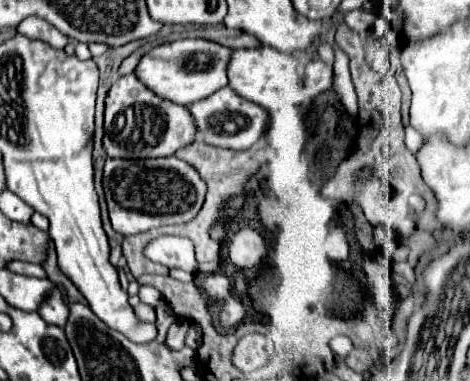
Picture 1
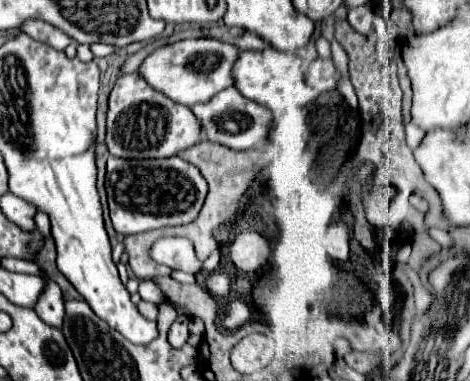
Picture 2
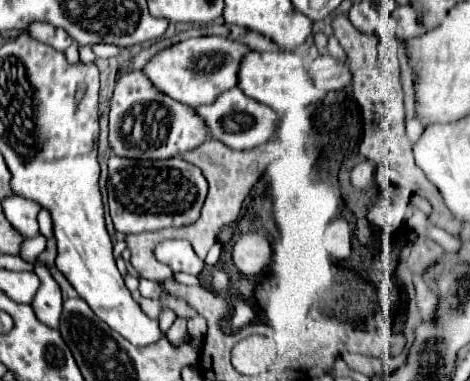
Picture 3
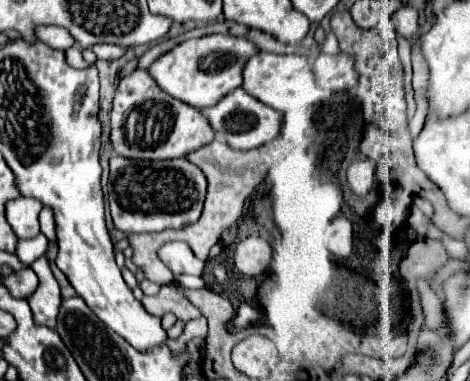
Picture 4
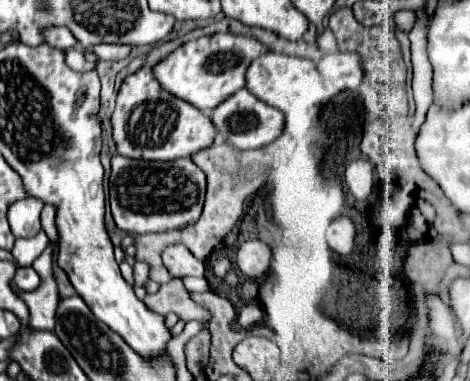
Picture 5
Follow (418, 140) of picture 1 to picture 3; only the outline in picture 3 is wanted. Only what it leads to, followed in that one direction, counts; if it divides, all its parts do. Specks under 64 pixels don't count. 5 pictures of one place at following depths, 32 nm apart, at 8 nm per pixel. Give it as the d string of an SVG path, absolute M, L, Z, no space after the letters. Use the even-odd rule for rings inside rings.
M415 117L406 122L406 132L412 145L414 145L415 142L420 138L423 131L424 129L418 118Z

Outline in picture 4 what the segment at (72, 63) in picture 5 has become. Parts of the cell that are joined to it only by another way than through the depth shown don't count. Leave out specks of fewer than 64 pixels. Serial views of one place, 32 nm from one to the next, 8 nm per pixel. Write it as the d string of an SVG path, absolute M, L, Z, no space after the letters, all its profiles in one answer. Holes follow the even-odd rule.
M74 44L74 46L70 46L68 50L66 50L66 60L68 60L68 64L70 66L74 66L74 68L84 68L84 66L88 66L84 60L82 60L82 48L78 46L78 44Z

